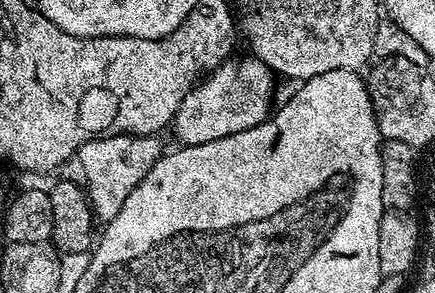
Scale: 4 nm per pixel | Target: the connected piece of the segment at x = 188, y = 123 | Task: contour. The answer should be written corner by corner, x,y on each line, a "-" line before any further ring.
247,53
244,59
232,57
226,59
211,74
203,76
199,83
181,101
181,109
177,109
173,132
180,140
182,146
192,147
193,145
205,145
205,141
217,141
221,137
229,137
233,133
241,133
245,129
253,129
261,125
272,114
271,98
275,95
276,76
270,67
256,59
254,54

